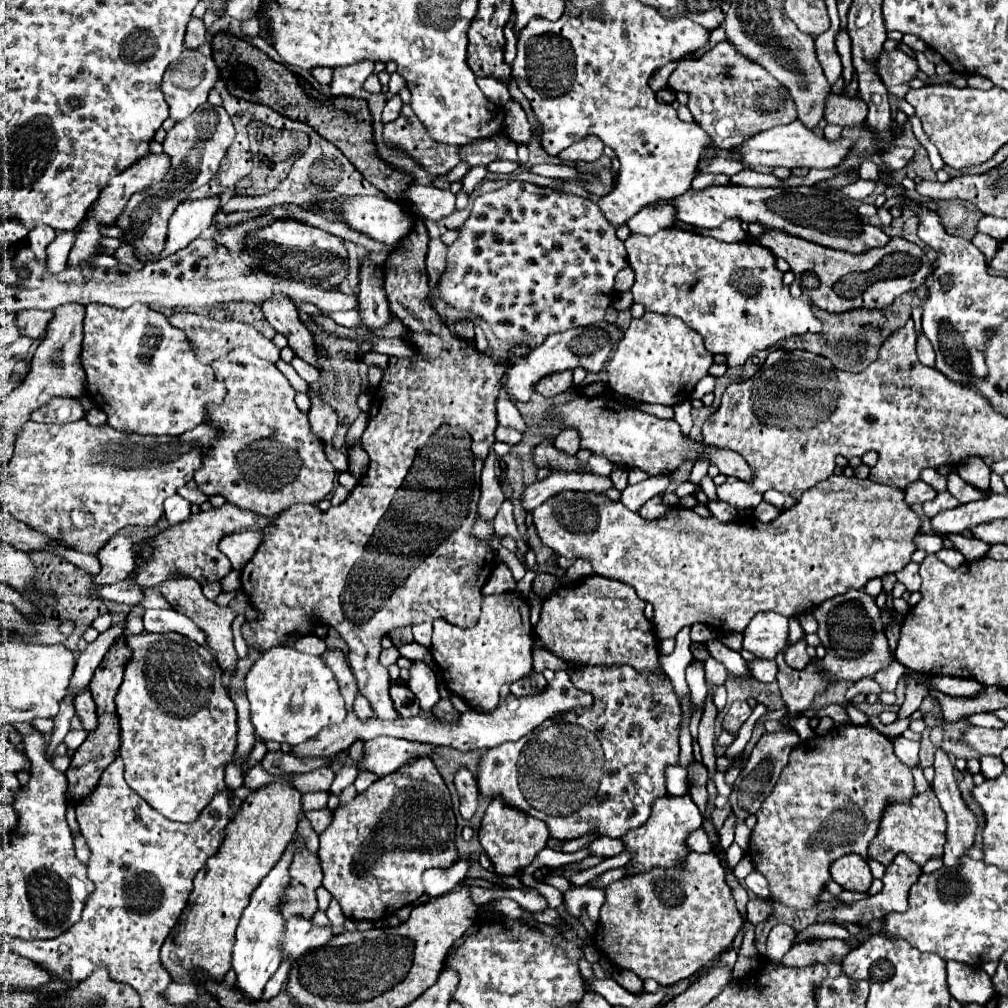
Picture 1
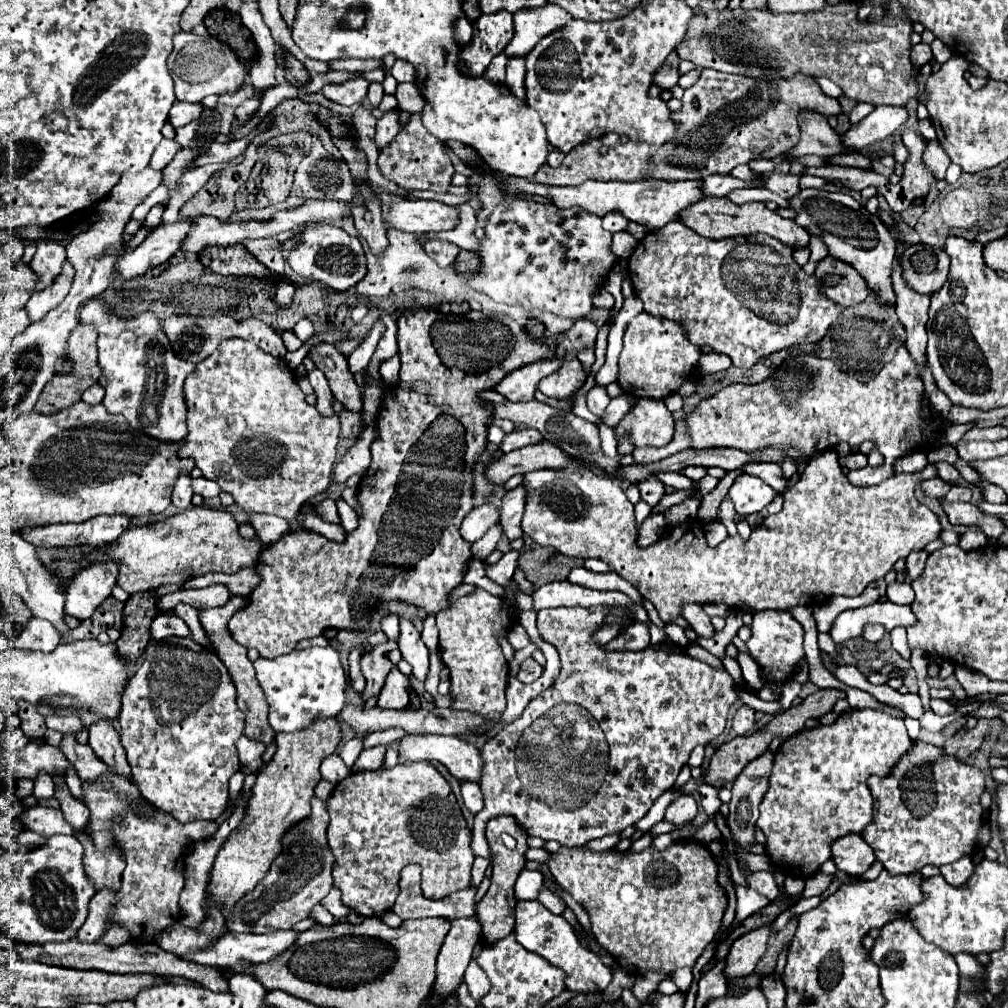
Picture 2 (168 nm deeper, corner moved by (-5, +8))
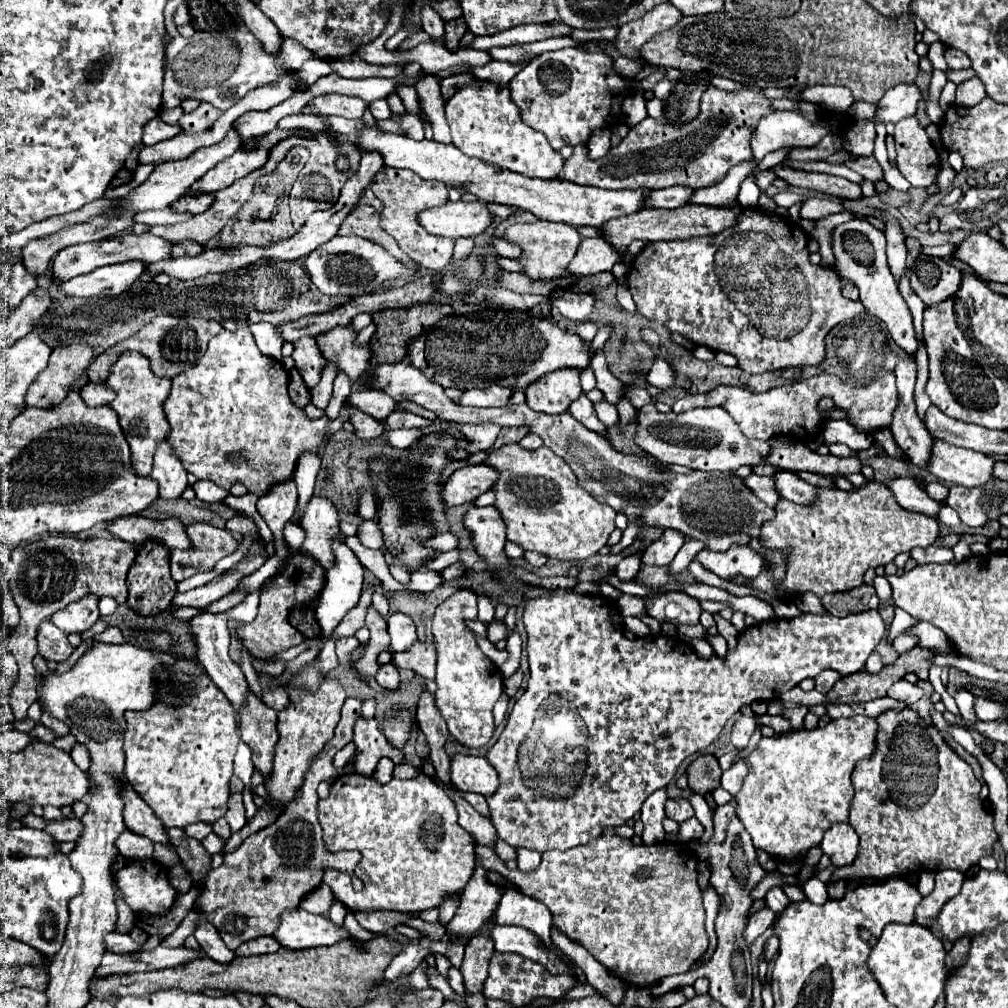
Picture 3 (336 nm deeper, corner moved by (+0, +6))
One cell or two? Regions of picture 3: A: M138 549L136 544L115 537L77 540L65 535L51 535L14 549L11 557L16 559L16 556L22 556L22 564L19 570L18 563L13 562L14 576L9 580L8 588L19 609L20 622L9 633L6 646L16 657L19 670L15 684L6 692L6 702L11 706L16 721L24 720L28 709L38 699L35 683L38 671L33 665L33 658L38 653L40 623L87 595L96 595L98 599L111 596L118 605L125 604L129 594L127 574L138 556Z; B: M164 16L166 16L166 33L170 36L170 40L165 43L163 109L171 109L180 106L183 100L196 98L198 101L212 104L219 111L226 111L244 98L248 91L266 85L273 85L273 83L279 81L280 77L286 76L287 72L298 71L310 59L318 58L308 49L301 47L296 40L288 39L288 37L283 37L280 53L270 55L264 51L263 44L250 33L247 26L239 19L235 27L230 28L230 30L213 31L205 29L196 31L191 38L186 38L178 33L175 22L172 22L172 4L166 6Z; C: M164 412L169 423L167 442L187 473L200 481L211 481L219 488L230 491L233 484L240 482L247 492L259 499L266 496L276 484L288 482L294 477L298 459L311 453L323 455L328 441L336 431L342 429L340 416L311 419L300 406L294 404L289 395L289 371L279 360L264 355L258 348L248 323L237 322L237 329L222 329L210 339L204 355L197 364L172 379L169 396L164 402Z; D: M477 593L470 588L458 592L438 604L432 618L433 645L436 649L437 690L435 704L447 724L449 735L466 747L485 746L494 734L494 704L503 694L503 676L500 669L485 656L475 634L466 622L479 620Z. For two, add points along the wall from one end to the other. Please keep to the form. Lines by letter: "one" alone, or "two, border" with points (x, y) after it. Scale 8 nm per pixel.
A: one
B: one
C: one
D: one

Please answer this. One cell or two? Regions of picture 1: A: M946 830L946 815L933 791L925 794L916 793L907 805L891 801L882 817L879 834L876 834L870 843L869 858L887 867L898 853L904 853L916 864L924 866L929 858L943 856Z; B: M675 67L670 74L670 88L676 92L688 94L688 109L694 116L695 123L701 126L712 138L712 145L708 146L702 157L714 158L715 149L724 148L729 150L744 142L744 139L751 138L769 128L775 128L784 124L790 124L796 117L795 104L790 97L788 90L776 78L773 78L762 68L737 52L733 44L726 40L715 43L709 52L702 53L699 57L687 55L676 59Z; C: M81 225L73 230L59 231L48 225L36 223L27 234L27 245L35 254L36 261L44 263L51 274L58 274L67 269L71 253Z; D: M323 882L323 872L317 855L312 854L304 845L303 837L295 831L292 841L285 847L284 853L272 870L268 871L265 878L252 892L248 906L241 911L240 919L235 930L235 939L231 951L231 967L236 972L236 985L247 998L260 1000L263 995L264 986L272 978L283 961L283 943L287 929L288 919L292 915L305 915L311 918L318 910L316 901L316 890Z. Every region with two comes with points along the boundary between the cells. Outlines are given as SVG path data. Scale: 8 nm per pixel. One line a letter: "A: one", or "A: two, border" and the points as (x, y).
A: one
B: one
C: two, border (58, 232), (44, 248), (43, 262)
D: two, border (303, 844), (290, 864), (290, 884), (286, 891), (284, 910), (287, 917)

